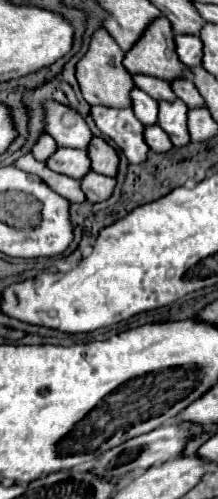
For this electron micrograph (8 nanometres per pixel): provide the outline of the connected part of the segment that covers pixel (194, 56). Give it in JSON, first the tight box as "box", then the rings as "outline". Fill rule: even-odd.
{"box":[176,36,202,66],"outline":[[[176,36],[176,52],[186,66],[202,66],[202,40],[198,36]]]}

